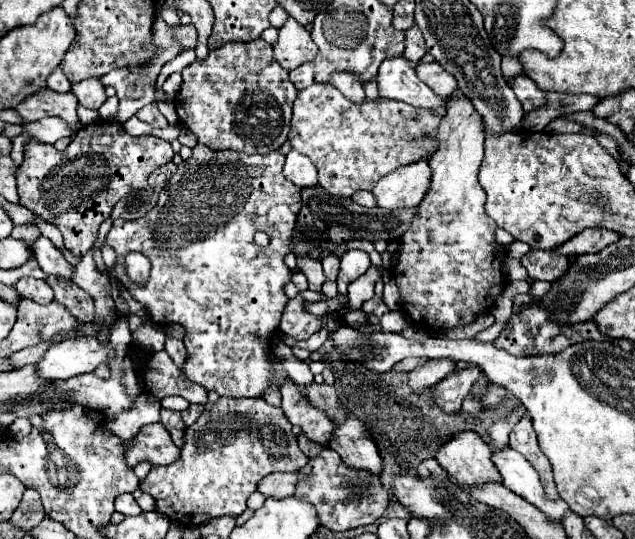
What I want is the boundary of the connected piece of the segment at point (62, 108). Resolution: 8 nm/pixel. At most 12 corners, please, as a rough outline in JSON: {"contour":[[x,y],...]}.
{"contour":[[44,89],[24,99],[16,111],[28,121],[60,117],[78,121],[74,93]]}

